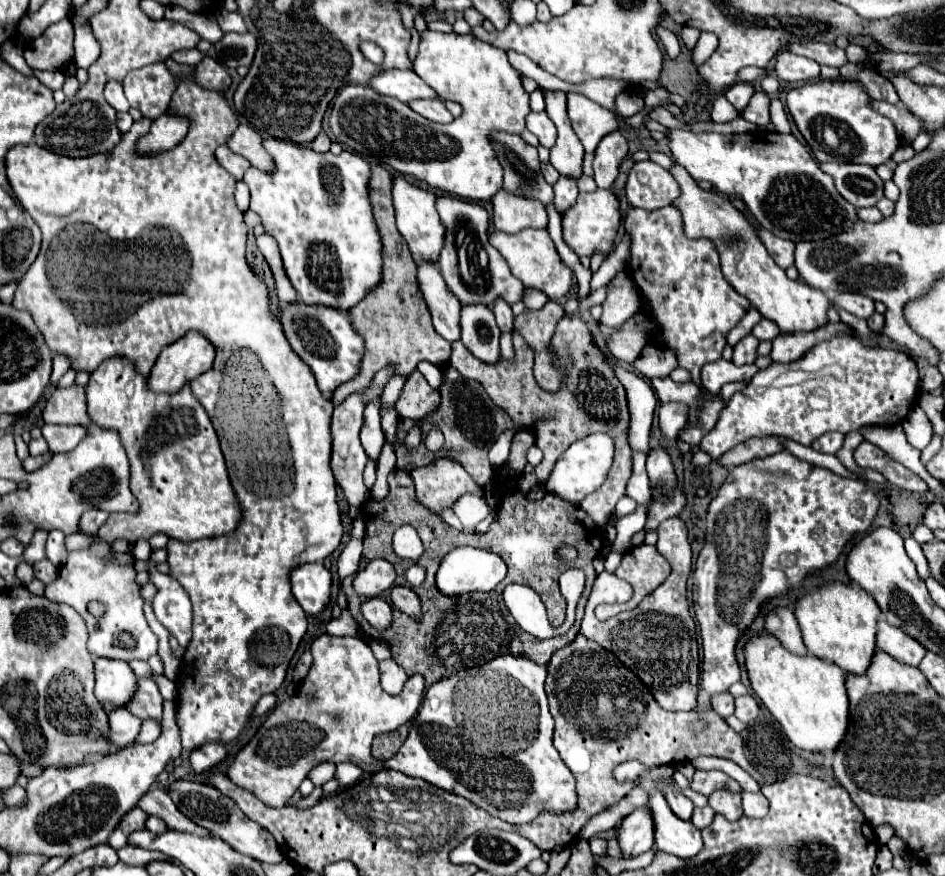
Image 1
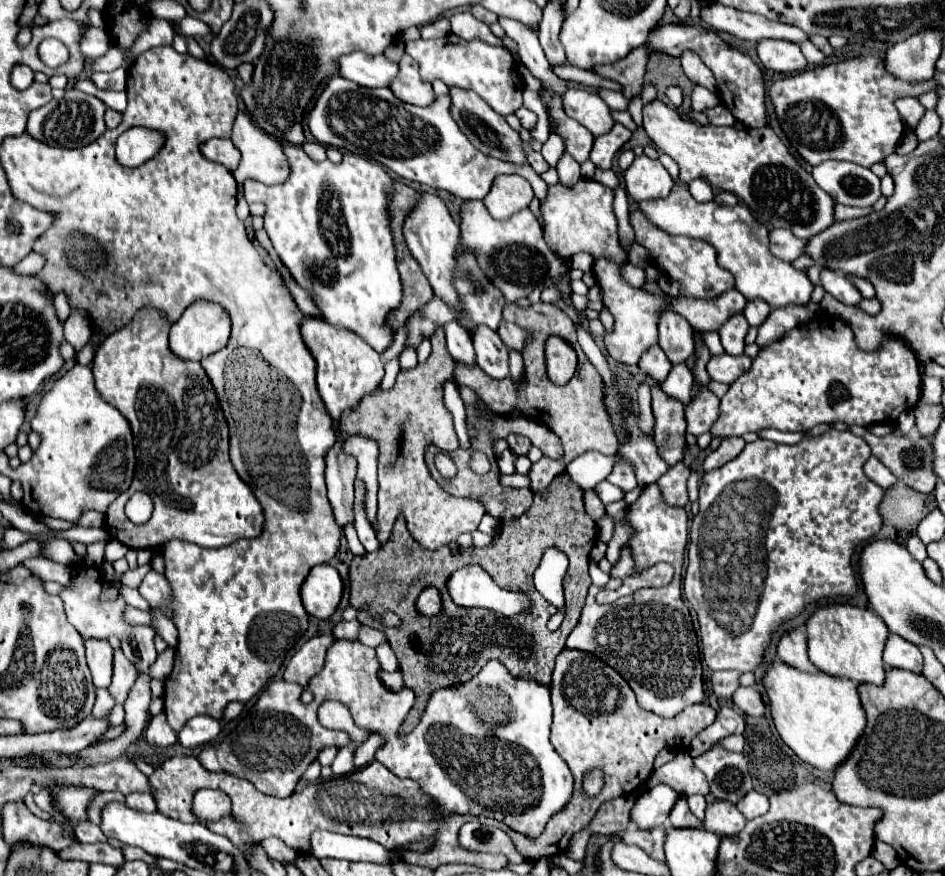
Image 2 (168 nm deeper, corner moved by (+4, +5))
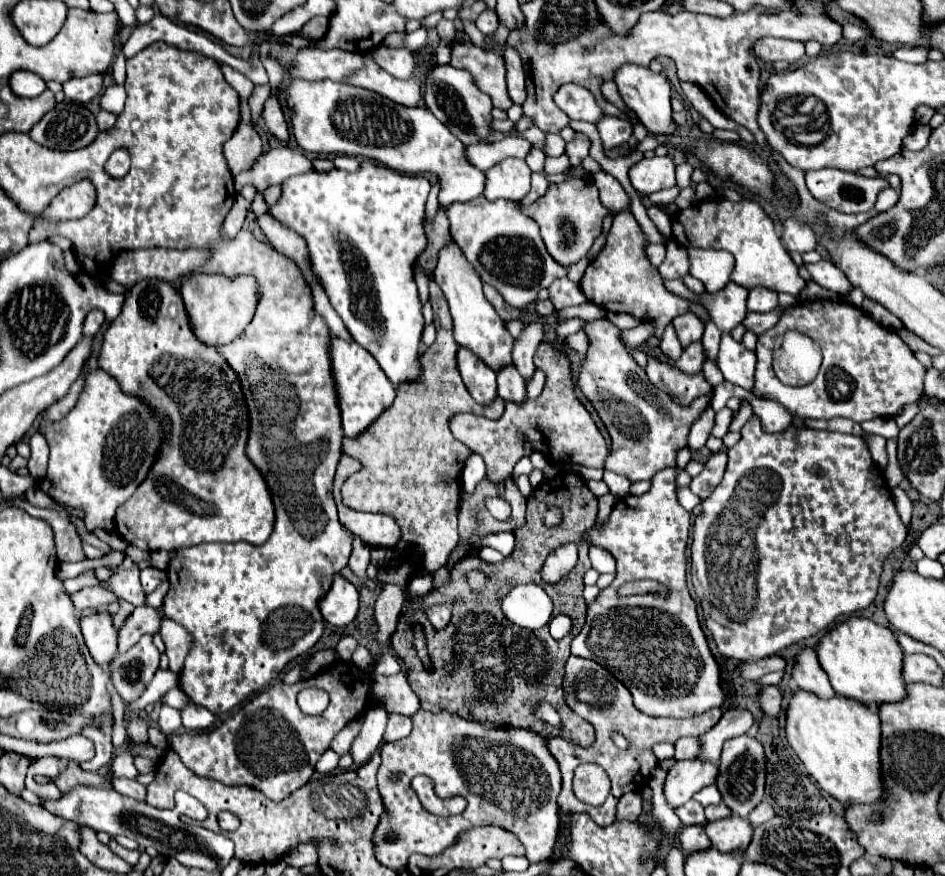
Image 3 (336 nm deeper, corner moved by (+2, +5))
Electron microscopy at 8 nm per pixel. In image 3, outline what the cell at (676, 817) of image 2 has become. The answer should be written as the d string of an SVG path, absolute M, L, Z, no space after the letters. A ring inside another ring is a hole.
M700 825L682 827L682 831L678 835L678 841L680 841L682 849L688 851L688 853L698 851L698 849L706 849L710 845L710 839L708 839L704 827L700 827Z

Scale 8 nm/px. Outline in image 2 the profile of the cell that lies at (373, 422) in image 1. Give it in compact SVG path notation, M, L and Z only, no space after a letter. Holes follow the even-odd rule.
M352 437L342 445L344 453L350 453L358 461L358 471L356 471L356 481L364 483L366 495L364 495L364 509L366 509L366 519L370 521L372 529L378 531L378 521L376 521L376 465L378 465L378 445L374 441L366 441L364 437Z

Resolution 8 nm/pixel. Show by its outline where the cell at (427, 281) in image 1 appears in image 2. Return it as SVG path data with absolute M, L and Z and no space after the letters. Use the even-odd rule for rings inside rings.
M456 321L448 323L444 329L446 329L446 347L452 359L466 367L476 367L476 353L470 333L466 333L466 329L462 329Z

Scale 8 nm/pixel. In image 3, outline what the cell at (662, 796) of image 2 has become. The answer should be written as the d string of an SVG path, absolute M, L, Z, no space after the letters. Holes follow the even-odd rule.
M678 761L670 771L664 781L664 799L666 803L676 809L684 805L696 791L702 787L714 783L718 775L716 765L712 763L702 763L702 761Z

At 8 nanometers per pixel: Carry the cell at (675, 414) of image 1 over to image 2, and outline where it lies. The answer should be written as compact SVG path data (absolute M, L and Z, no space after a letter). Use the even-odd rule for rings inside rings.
M676 363L670 371L670 375L666 377L666 381L662 383L662 389L666 393L670 393L670 397L678 397L678 401L688 405L690 403L692 381L694 381L692 369L688 369L686 363Z

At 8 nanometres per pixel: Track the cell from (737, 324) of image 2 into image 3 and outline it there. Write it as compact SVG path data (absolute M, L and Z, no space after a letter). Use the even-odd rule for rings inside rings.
M664 279L664 287L680 297L692 299L692 301L700 301L712 315L712 321L716 323L716 327L722 333L730 333L736 325L740 325L746 317L746 297L748 297L748 289L742 289L736 283L728 283L722 291L710 295L710 293L702 293L696 295L692 291L688 291L682 281L678 279Z

